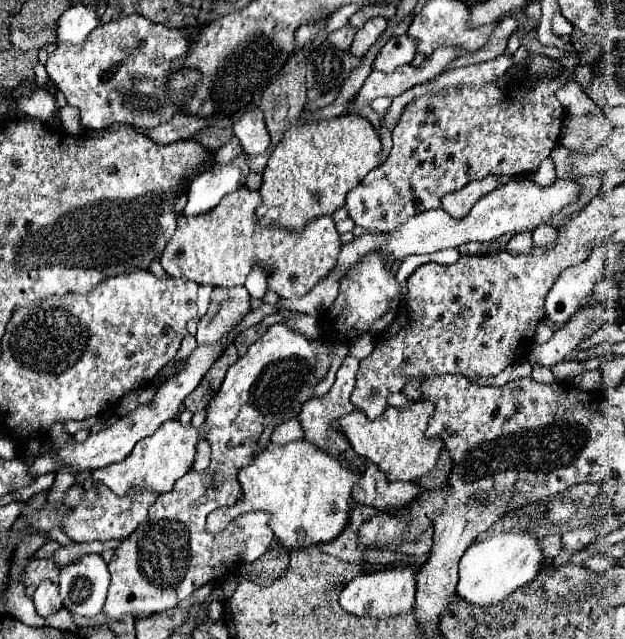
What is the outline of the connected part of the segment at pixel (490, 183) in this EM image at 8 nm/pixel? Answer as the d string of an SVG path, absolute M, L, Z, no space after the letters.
M486 177L480 181L472 181L470 185L462 187L460 191L452 191L446 197L442 197L442 209L452 217L452 219L464 219L470 209L476 205L480 197L486 193L494 191L498 187L496 177Z

